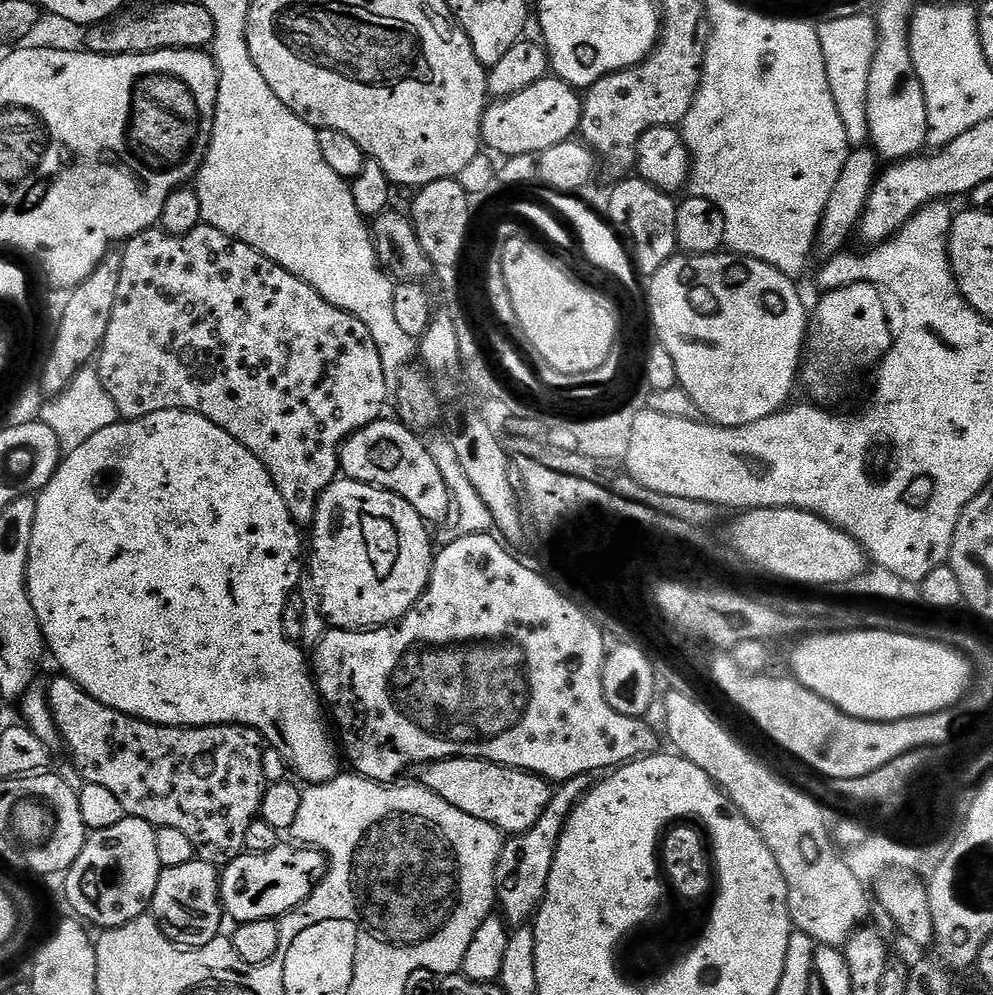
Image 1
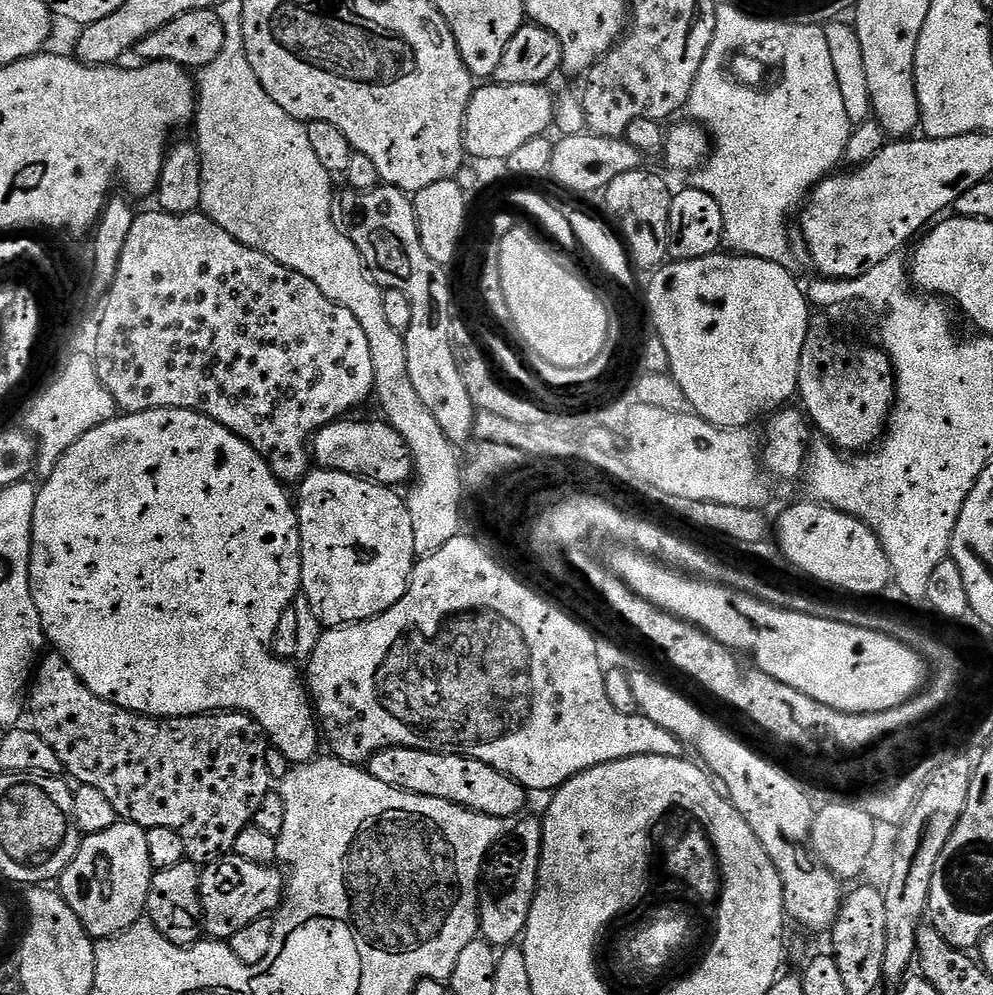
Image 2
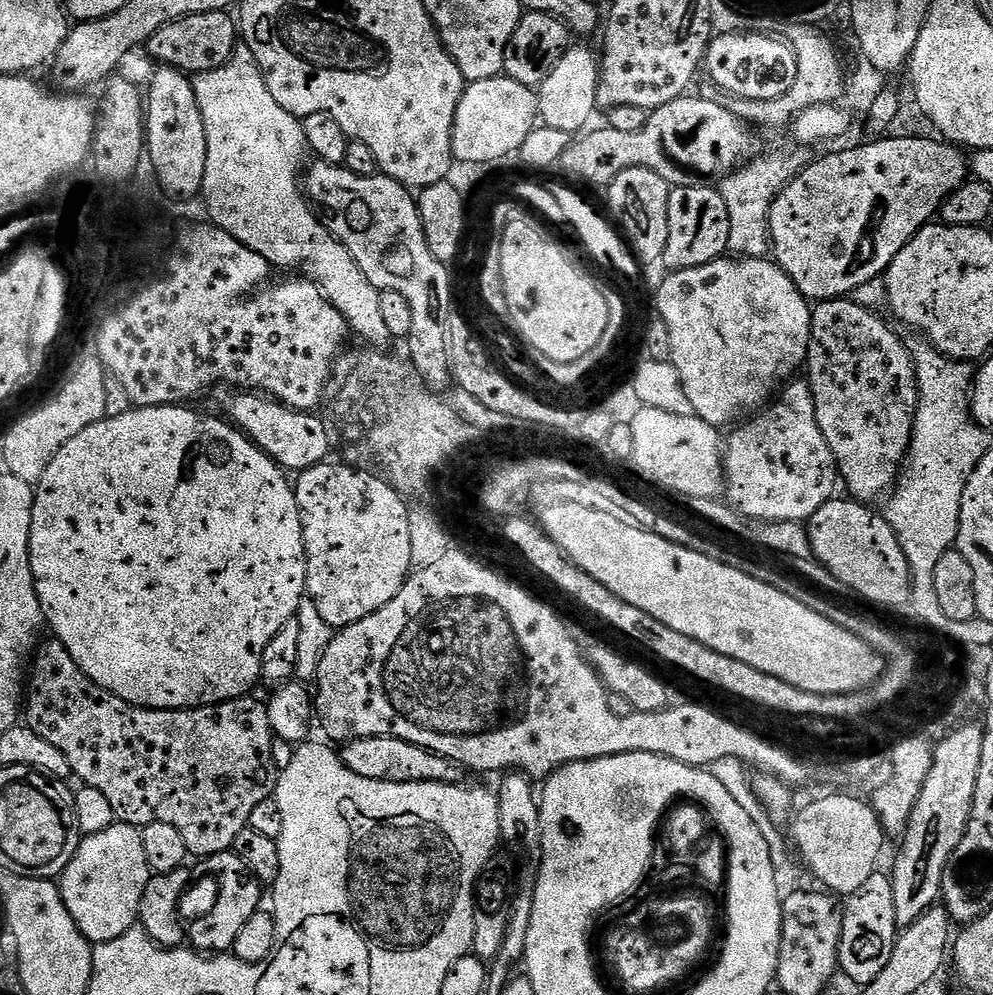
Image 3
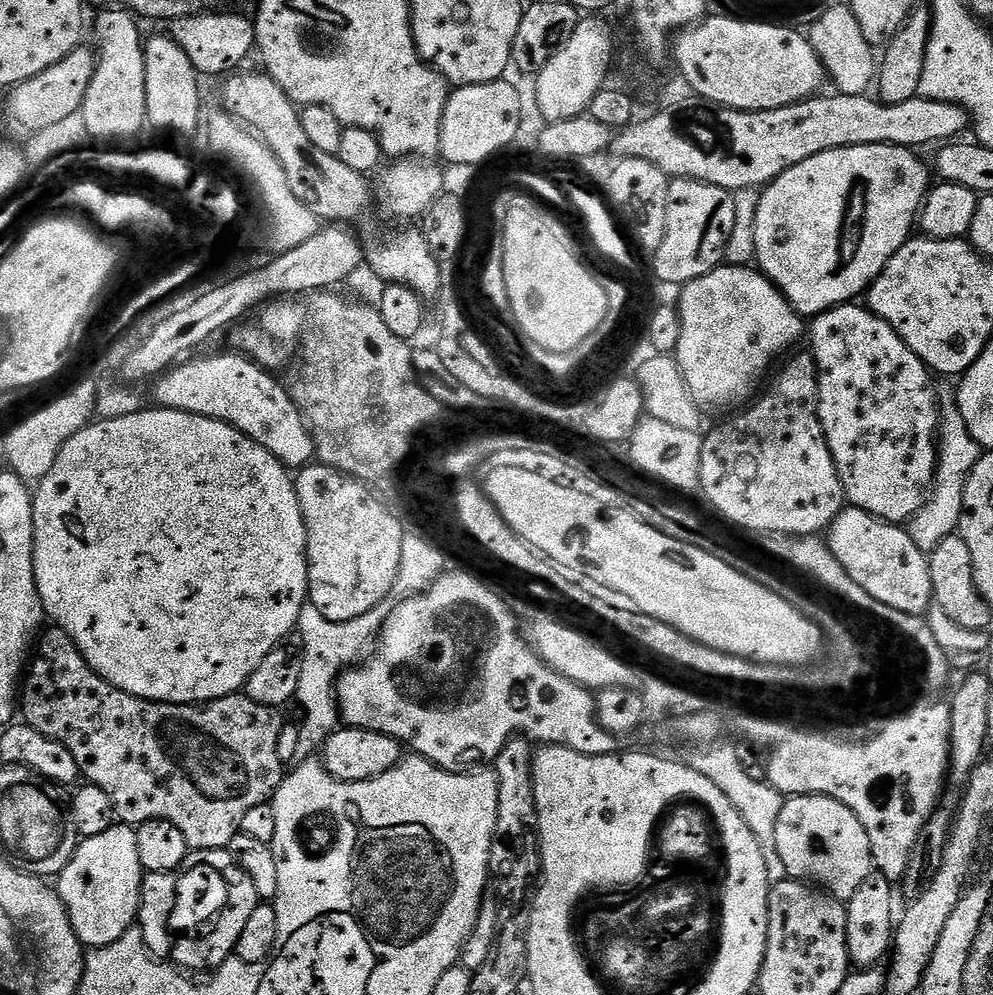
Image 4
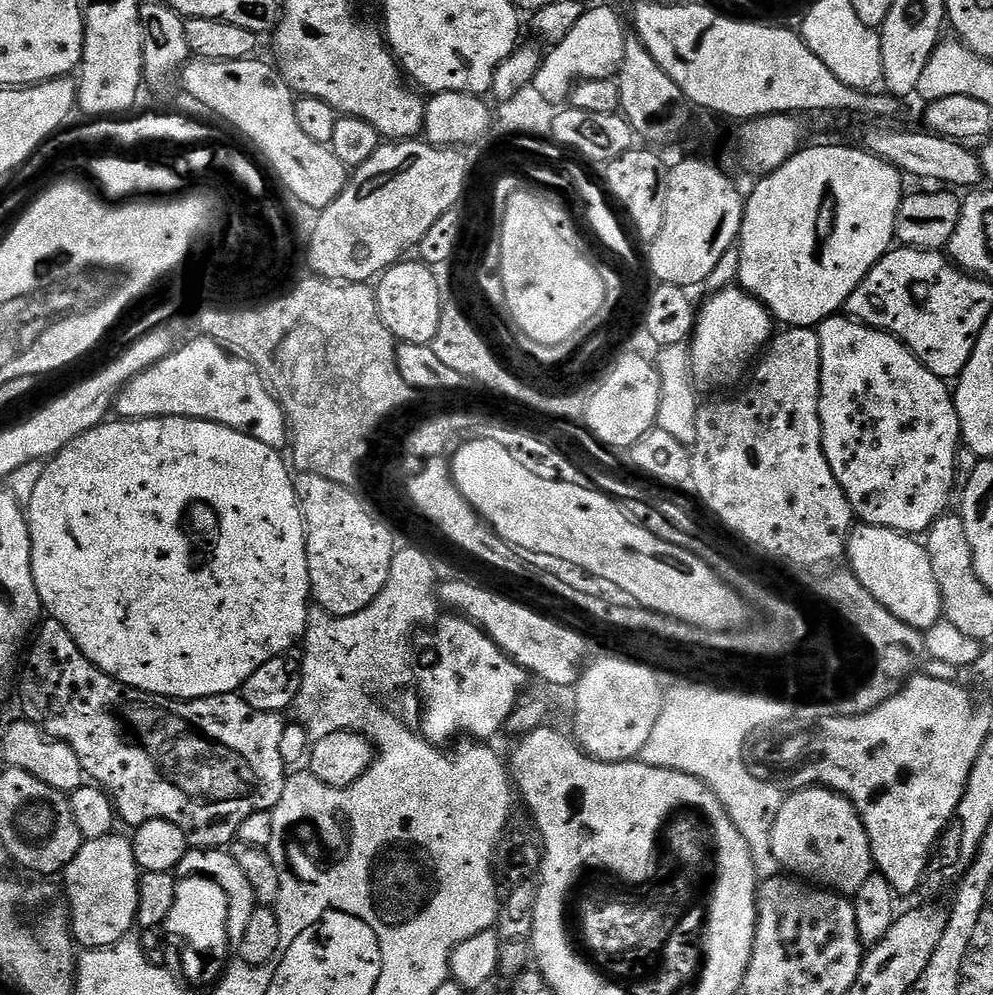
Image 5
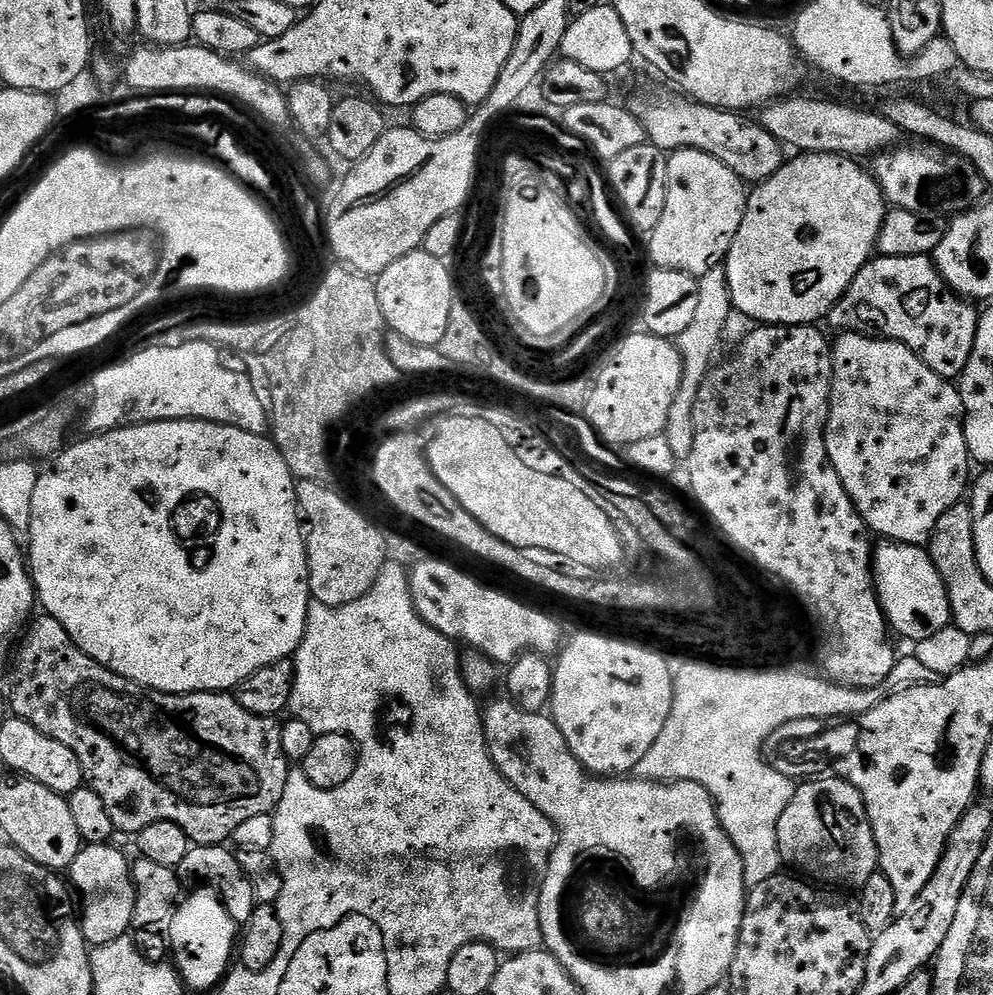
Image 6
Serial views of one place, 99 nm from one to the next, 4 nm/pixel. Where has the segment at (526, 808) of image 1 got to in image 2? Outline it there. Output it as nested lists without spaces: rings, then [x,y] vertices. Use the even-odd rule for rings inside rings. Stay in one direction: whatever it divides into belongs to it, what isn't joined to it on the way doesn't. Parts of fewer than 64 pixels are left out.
[[[388,748],[378,752],[366,765],[366,770],[386,786],[402,788],[406,792],[430,798],[442,798],[463,808],[493,816],[505,822],[525,811],[529,793],[516,781],[490,766],[469,756],[455,756],[449,752],[427,752],[417,748]],[[521,811],[521,812],[520,812]],[[520,812],[520,813],[519,813]],[[512,816],[512,817],[511,817]]]

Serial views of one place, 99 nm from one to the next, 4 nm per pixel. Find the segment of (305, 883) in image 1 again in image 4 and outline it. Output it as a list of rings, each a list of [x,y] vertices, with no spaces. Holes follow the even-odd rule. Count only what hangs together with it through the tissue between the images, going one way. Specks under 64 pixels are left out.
[[[227,848],[189,851],[187,863],[189,865],[205,864],[206,866],[213,867],[214,870],[220,871],[228,887],[225,905],[222,906],[221,912],[216,915],[210,924],[212,933],[205,940],[177,939],[172,949],[171,959],[181,969],[189,970],[188,968],[193,968],[196,972],[205,972],[205,974],[208,974],[220,968],[228,960],[233,959],[238,938],[242,934],[242,930],[246,926],[250,914],[254,914],[254,910],[262,901],[257,888],[254,887],[254,881],[250,879],[250,874],[246,874],[246,870],[239,868],[234,862],[234,858],[228,853]]]

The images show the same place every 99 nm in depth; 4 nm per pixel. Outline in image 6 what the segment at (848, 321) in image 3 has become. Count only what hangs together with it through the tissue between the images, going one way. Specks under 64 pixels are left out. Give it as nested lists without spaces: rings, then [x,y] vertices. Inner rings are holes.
[[[851,330],[841,331],[837,336],[840,337],[832,344],[834,378],[830,390],[828,425],[824,431],[828,460],[834,466],[838,478],[842,478],[842,486],[848,497],[854,502],[858,514],[877,537],[880,535],[880,538],[885,541],[897,544],[927,545],[928,539],[932,537],[934,526],[938,526],[938,518],[942,518],[942,514],[946,514],[946,510],[950,510],[950,506],[961,503],[965,499],[970,488],[970,481],[974,476],[974,471],[972,472],[974,461],[966,446],[964,403],[960,397],[960,389],[953,381],[945,380],[944,377],[934,374],[934,370],[930,370],[930,366],[926,366],[926,362],[918,359],[902,342],[886,340],[879,336],[866,336],[863,332]]]

